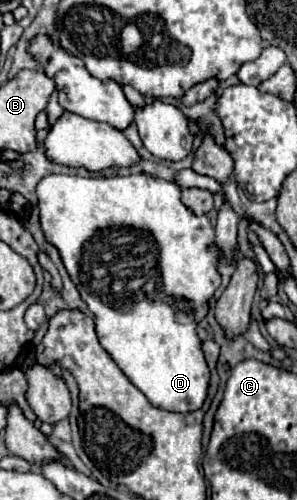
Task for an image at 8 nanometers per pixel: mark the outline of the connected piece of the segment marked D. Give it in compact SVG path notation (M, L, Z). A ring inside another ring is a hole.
M144 172L100 178L48 174L36 186L44 238L58 248L66 272L88 304L88 310L96 316L100 344L156 408L186 414L204 404L208 390L206 376L210 372L200 350L200 338L196 336L196 322L178 324L176 310L180 302L186 302L190 310L208 310L208 302L222 278L218 272L220 250L214 242L214 226L206 214L194 214L182 202L180 192L182 188L176 182L166 182ZM124 294L152 296L136 300L134 308L124 312Z

